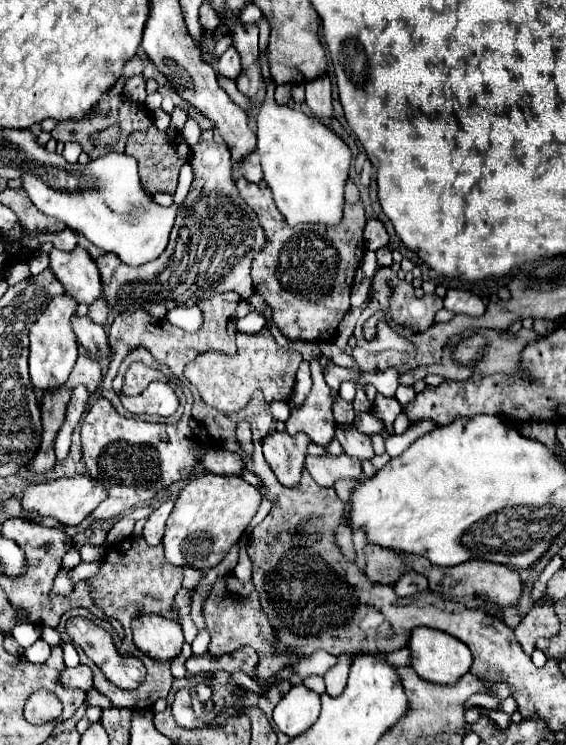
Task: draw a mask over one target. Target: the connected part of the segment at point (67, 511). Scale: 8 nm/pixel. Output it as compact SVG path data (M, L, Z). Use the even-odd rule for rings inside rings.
M75 475L75 477L61 477L55 481L47 481L47 483L39 483L39 485L29 485L25 489L23 495L23 509L31 509L37 511L39 515L49 515L55 517L59 523L67 525L67 527L75 527L79 525L85 517L89 517L89 513L105 499L105 487L101 487L101 483L97 483L97 479L93 479L91 475Z

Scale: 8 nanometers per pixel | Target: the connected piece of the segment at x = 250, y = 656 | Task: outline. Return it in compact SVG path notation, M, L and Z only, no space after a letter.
M243 647L243 649L239 649L239 651L231 653L231 655L209 655L209 653L199 655L199 657L193 655L187 661L187 671L193 673L193 675L199 673L199 671L229 671L229 673L243 671L251 679L255 679L261 687L265 687L265 689L273 687L279 681L279 677L277 675L273 675L269 679L257 677L257 673L255 673L257 663L259 663L257 653L253 653L251 647Z

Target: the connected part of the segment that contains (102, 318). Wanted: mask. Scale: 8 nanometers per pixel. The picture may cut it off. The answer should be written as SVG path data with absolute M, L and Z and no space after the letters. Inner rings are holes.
M97 299L91 307L89 307L89 319L93 319L97 325L107 325L107 315L109 315L109 309L107 309L107 303L105 299Z

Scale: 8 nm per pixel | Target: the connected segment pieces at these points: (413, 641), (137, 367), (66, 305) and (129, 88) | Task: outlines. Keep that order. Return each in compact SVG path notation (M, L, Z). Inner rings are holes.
M417 627L411 631L409 635L409 643L407 649L411 651L411 663L409 667L415 669L415 673L429 681L429 683L437 683L437 685L453 685L457 683L457 679L461 675L465 675L471 669L471 651L469 647L465 647L465 643L461 643L459 639L453 639L451 635L445 635L443 631L437 629L429 629L429 627Z
M133 363L129 369L127 369L127 373L125 373L125 383L123 383L123 393L125 395L141 395L145 389L147 389L147 385L151 383L151 381L157 381L157 379L161 379L161 381L167 381L167 377L161 373L161 371L157 371L157 369L153 369L153 367L147 367L145 363Z
M55 295L51 303L47 305L47 309L41 313L41 317L31 327L29 373L31 373L33 385L43 391L61 387L69 379L71 369L77 361L79 345L77 345L77 337L73 335L73 327L71 327L71 317L75 315L75 311L77 311L77 301L71 295Z
M135 75L135 77L127 79L123 93L125 93L129 99L133 99L133 101L143 103L143 101L145 101L145 81L147 81L147 79L145 79L143 75Z

